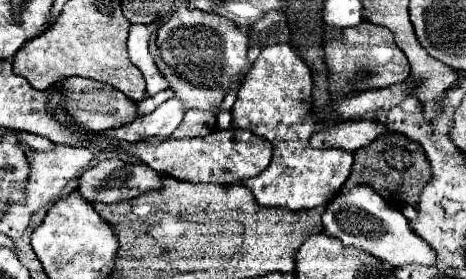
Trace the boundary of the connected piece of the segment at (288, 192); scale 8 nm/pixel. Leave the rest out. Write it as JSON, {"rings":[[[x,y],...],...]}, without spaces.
{"rings":[[[268,44],[262,48],[260,56],[254,60],[250,72],[242,78],[238,98],[232,108],[232,126],[234,128],[251,130],[274,145],[272,162],[264,172],[258,176],[240,182],[248,190],[252,190],[254,200],[258,206],[280,206],[288,210],[310,210],[316,206],[328,204],[344,186],[350,168],[352,168],[352,154],[342,148],[322,148],[314,150],[308,146],[308,138],[314,132],[314,122],[310,118],[312,110],[312,76],[308,66],[296,56],[296,52],[288,44]]]}

